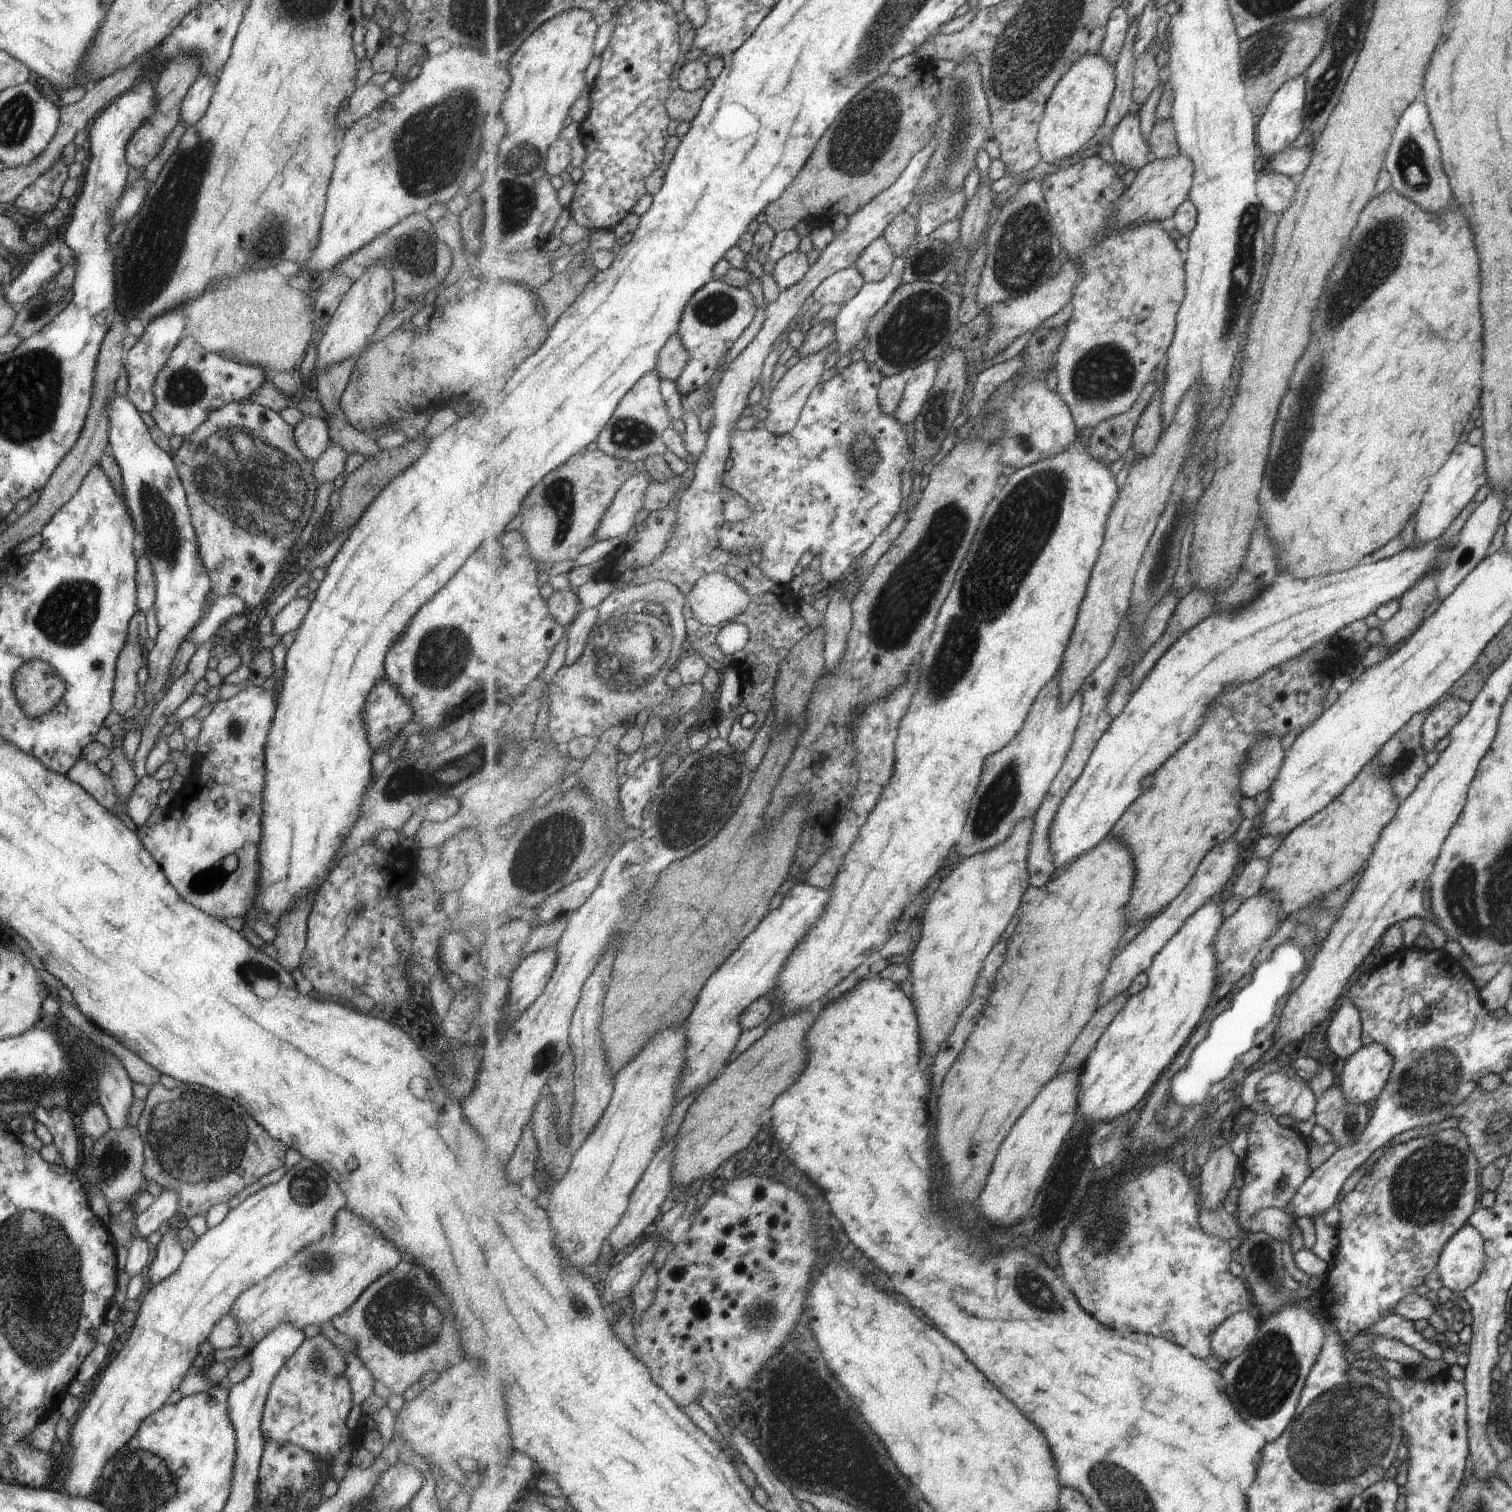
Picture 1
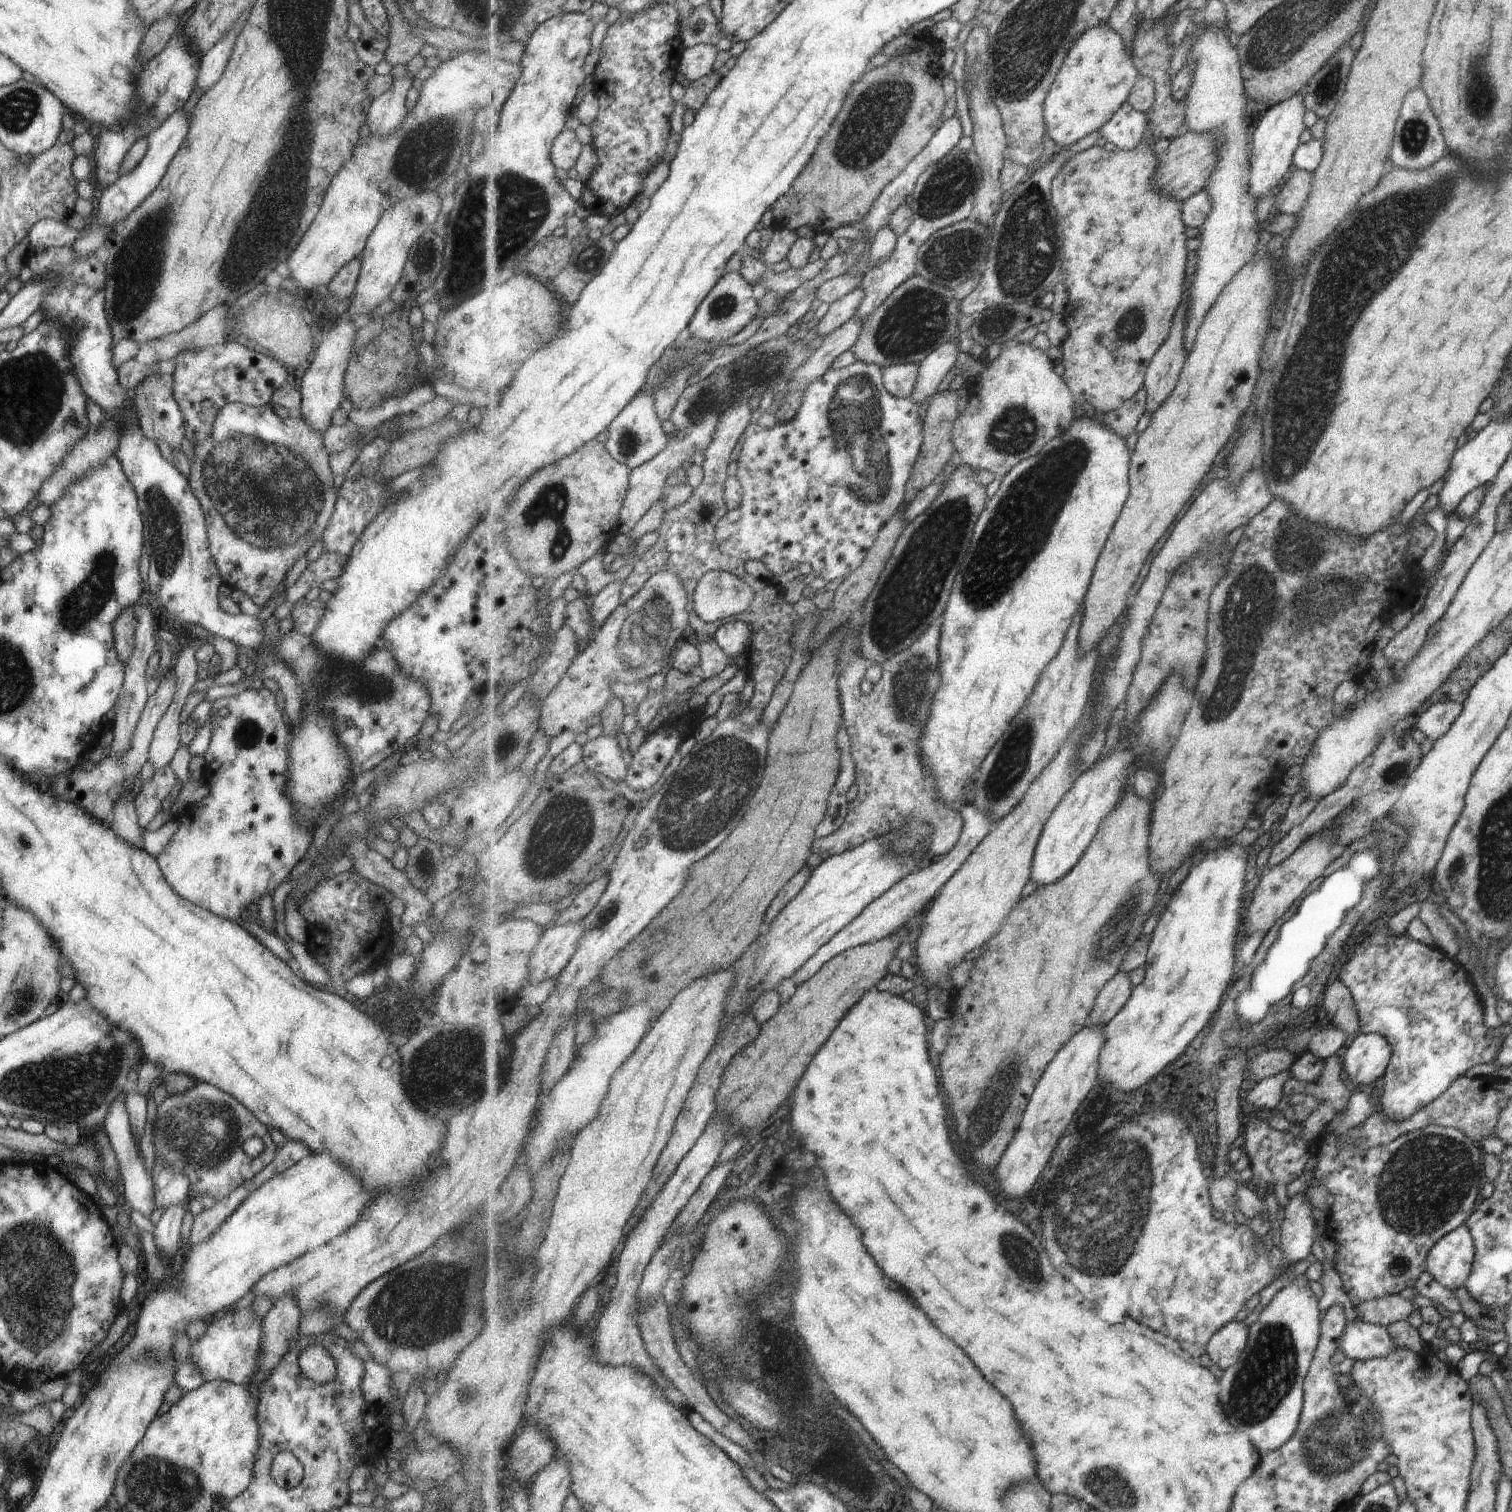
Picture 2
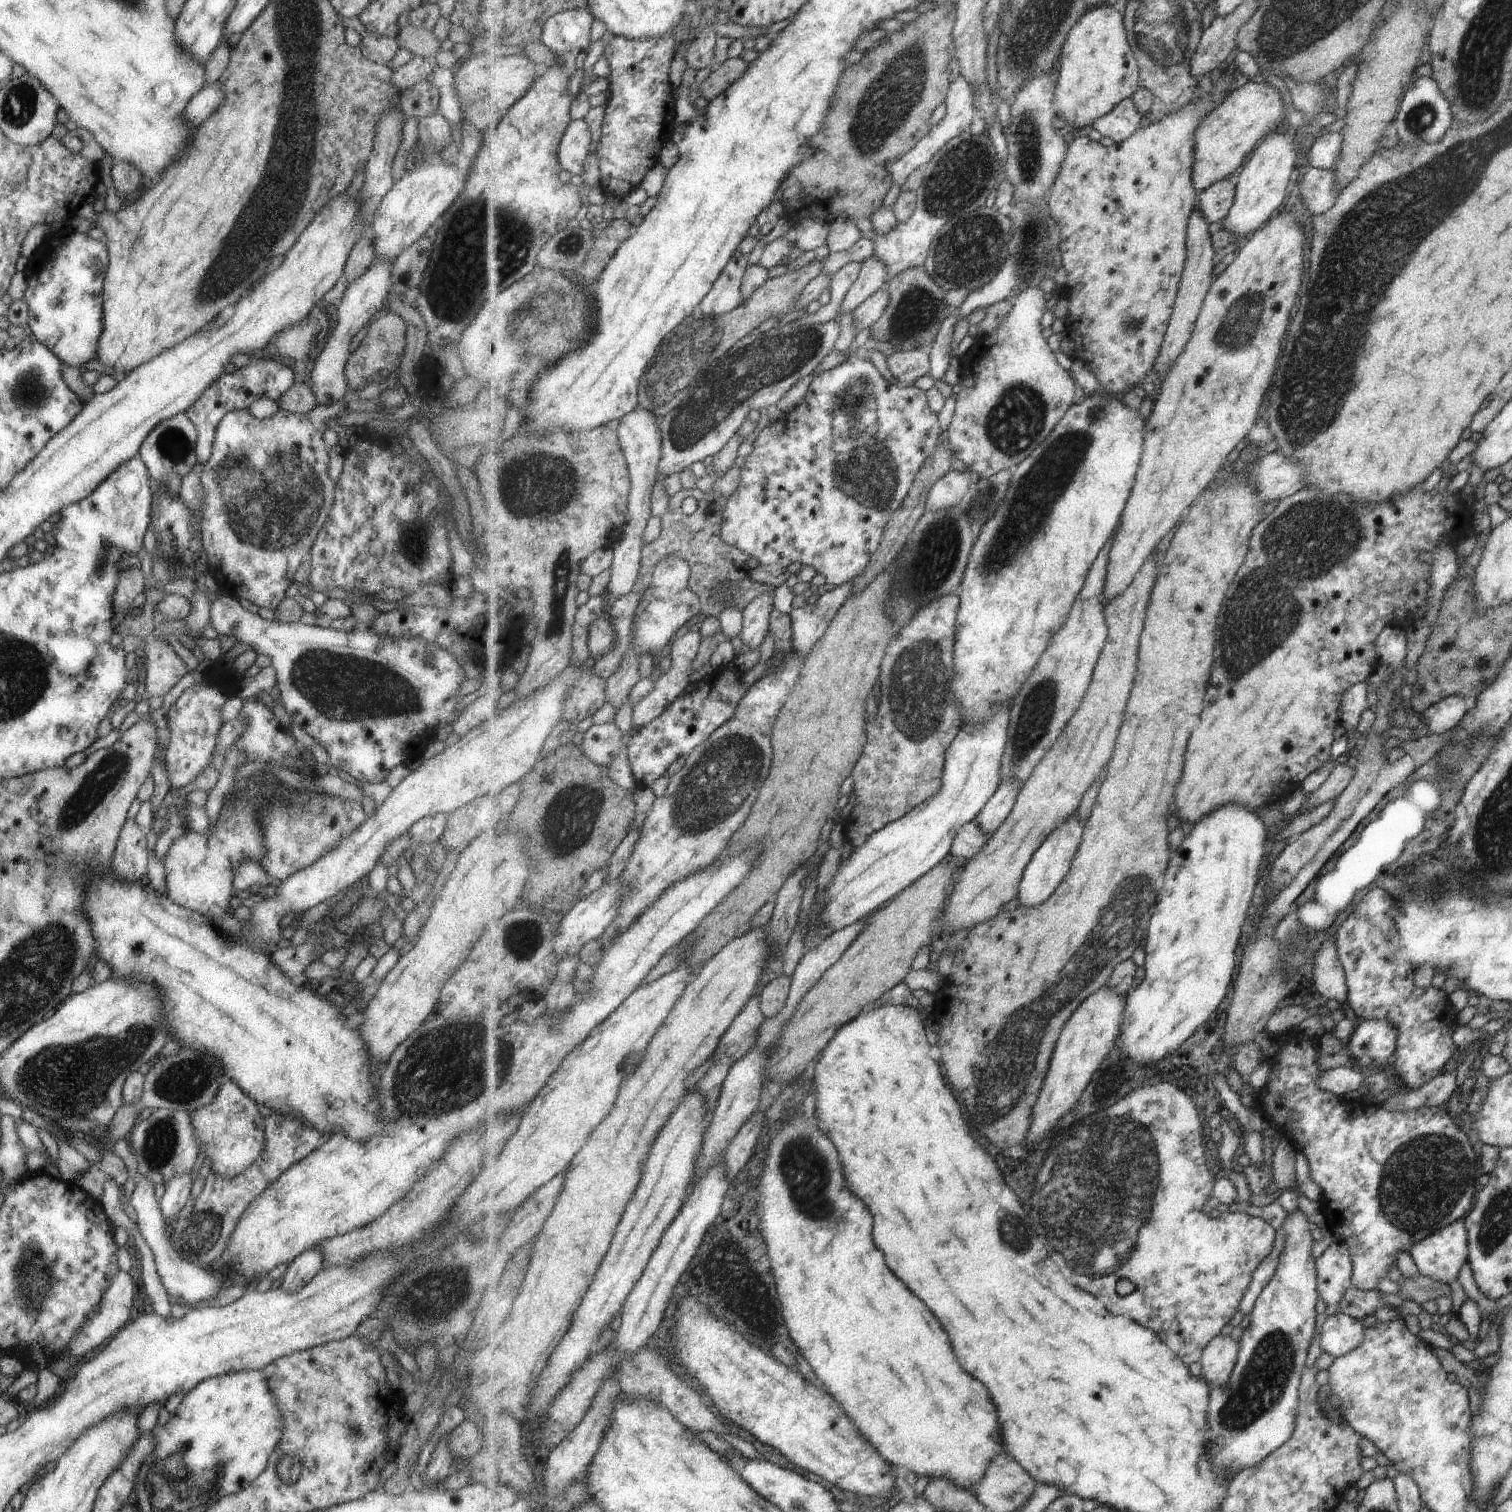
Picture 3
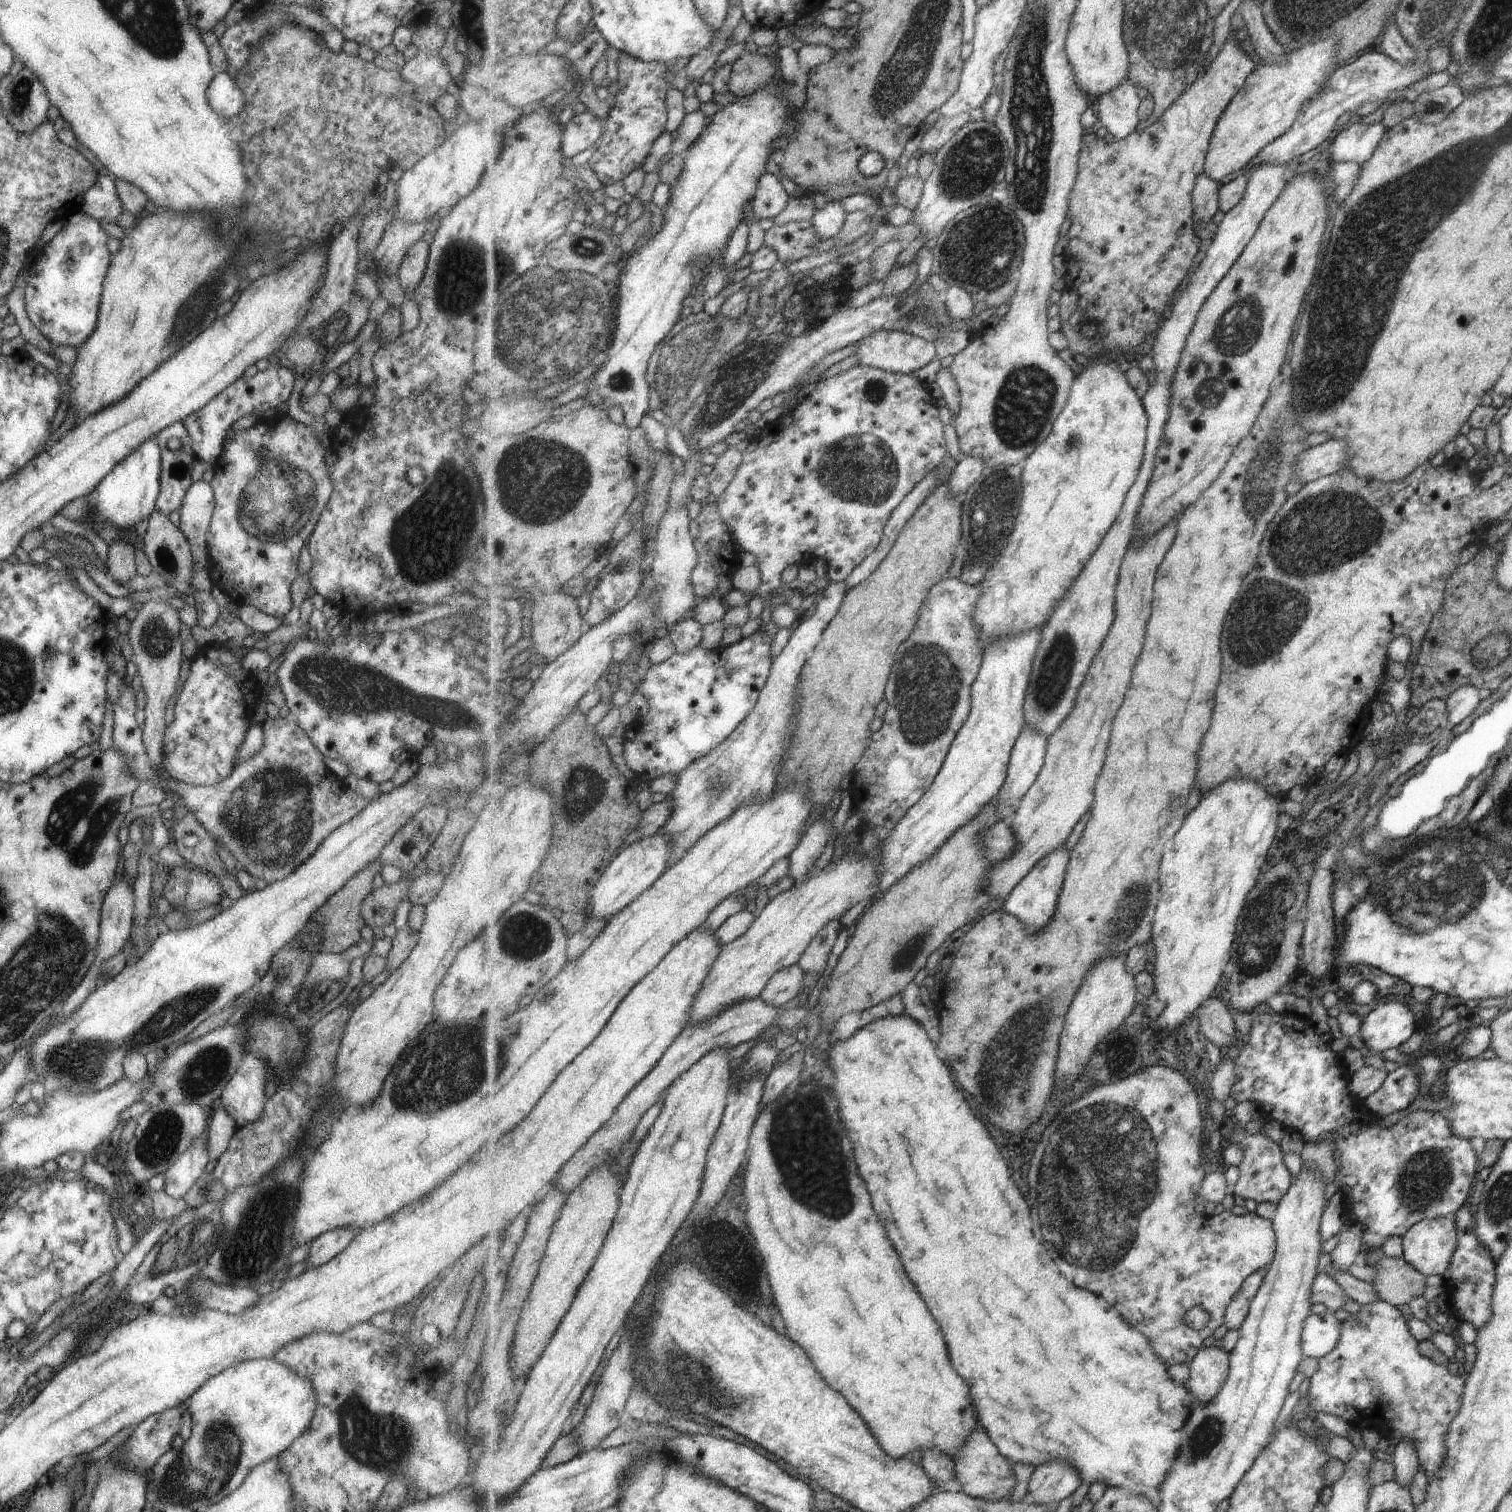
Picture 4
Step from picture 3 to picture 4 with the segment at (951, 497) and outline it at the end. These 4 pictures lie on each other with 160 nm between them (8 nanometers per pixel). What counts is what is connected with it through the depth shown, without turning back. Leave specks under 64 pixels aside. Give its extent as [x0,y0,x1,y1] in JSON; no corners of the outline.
[948,457,987,499]

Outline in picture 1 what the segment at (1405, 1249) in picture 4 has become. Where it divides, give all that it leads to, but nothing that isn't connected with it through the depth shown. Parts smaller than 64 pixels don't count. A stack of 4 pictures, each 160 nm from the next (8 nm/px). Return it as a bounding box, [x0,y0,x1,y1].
[1435,1224,1483,1294]

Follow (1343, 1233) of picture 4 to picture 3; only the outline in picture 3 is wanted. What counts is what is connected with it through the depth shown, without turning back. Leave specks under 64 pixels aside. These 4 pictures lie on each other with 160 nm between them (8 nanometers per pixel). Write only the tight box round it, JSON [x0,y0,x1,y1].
[1317,1241,1352,1317]

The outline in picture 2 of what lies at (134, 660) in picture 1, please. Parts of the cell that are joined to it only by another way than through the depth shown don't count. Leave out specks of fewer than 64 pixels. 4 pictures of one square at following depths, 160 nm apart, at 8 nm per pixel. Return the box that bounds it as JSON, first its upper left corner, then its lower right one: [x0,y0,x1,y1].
[111,602,136,663]

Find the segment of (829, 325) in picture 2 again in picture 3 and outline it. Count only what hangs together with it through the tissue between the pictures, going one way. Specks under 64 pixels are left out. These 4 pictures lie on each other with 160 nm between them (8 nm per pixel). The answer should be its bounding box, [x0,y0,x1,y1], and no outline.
[835,258,888,320]

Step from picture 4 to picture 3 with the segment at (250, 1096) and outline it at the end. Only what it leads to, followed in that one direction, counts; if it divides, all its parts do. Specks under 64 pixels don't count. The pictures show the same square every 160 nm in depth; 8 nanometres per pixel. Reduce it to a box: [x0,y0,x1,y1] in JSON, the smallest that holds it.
[187,1080,264,1179]

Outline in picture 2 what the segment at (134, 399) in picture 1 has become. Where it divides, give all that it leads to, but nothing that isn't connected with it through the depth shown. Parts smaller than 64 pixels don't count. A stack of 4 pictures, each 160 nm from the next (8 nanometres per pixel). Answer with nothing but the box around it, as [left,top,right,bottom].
[132,375,185,452]

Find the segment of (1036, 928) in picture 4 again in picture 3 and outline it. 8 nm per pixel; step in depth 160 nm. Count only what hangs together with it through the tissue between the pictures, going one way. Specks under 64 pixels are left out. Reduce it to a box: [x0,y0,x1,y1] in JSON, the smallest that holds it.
[1017,814,1087,908]

